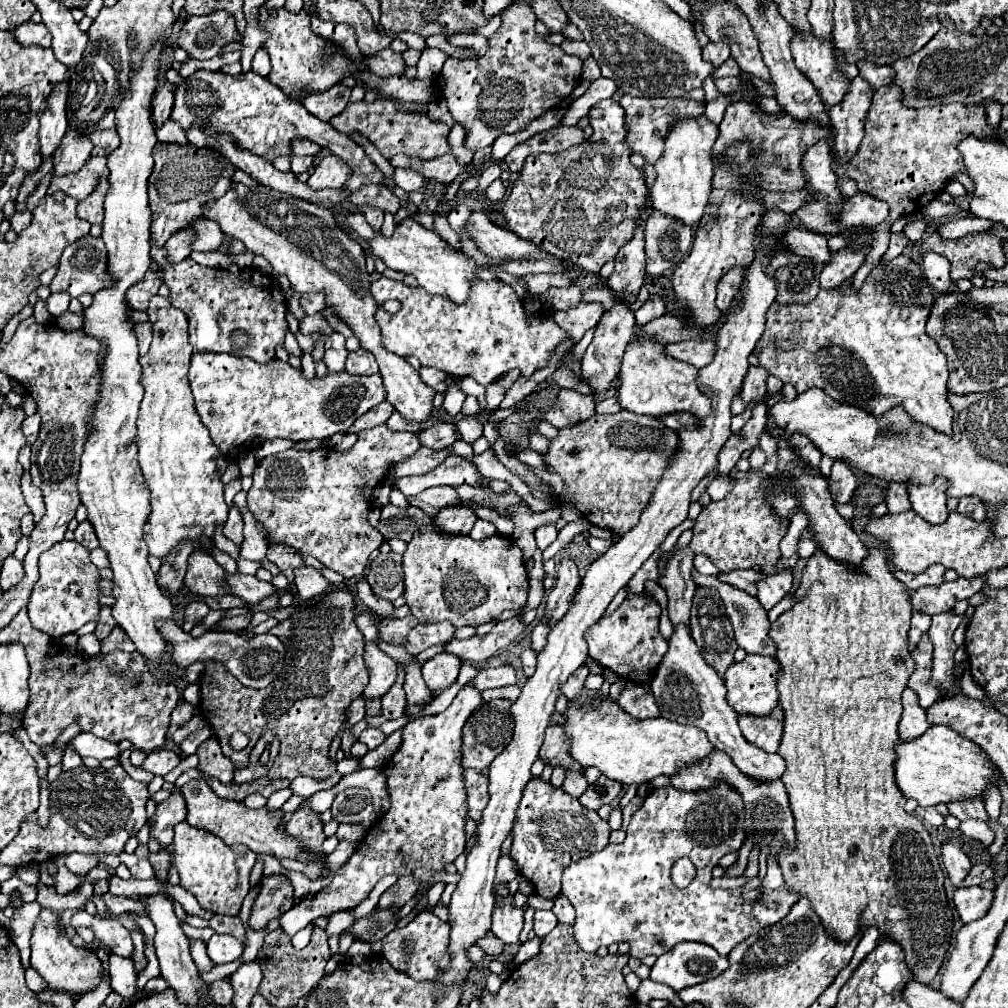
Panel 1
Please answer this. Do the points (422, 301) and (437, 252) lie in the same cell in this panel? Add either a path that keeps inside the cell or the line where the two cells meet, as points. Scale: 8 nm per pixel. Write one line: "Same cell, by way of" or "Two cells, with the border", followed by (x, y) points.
Two cells, with the border (419, 285), (430, 294), (449, 298), (457, 305), (464, 305), (469, 300), (473, 280), (479, 278)

